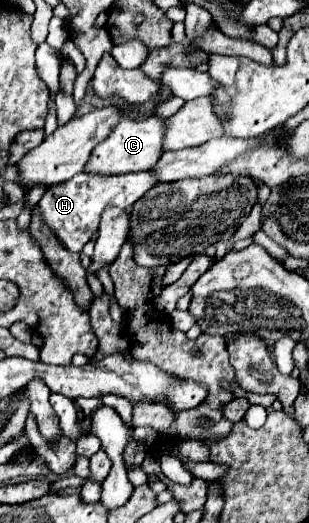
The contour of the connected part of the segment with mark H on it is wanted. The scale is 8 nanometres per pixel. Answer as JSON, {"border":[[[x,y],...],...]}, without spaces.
{"border":[[[137,171],[137,173],[125,173],[125,175],[77,173],[67,183],[49,187],[39,201],[39,207],[43,211],[45,223],[49,223],[49,227],[57,233],[61,243],[71,251],[81,251],[81,247],[97,231],[101,211],[105,209],[107,203],[127,209],[157,183],[159,183],[159,179],[155,177],[155,171]]]}

